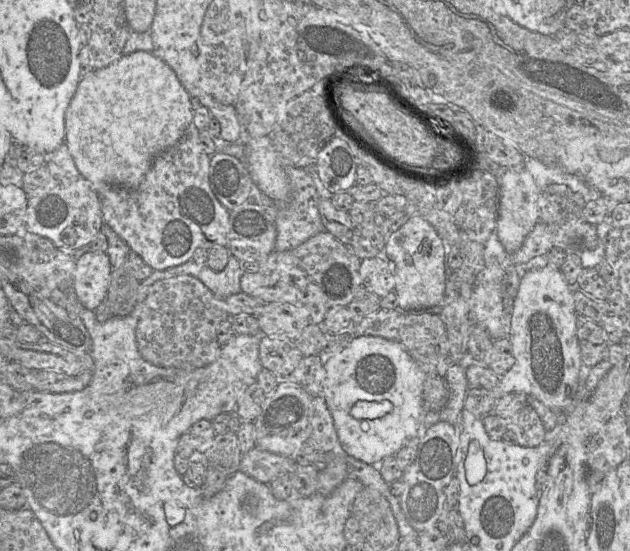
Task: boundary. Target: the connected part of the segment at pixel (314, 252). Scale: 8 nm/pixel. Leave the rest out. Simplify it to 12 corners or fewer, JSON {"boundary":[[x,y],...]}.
{"boundary":[[327,231],[273,251],[241,292],[322,324],[360,286],[361,260]]}

